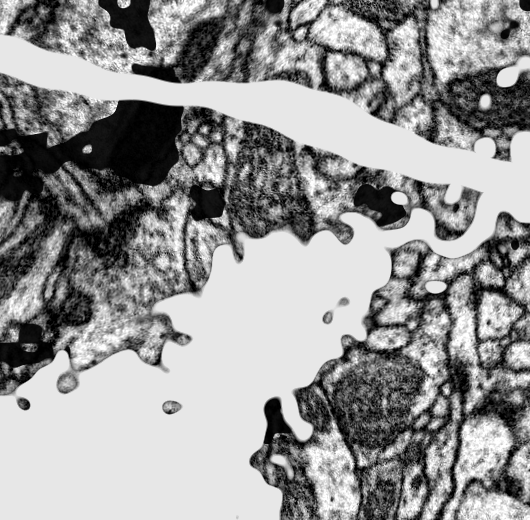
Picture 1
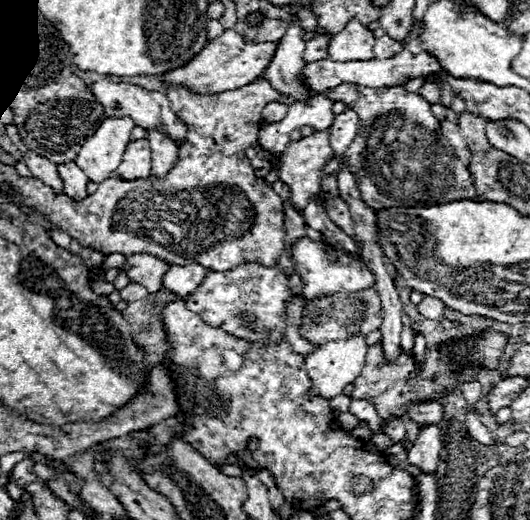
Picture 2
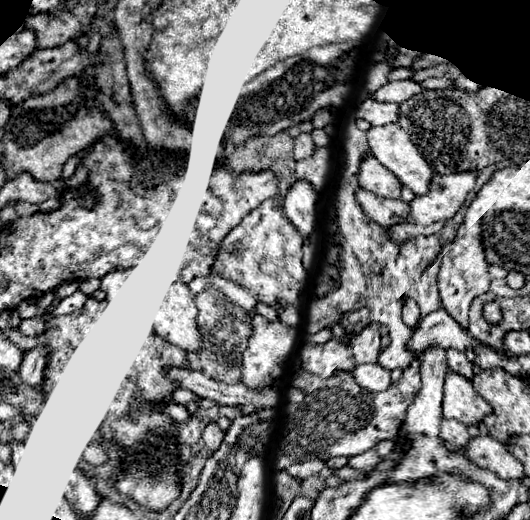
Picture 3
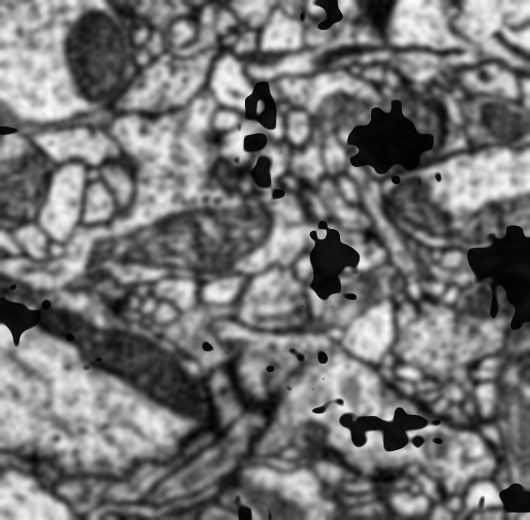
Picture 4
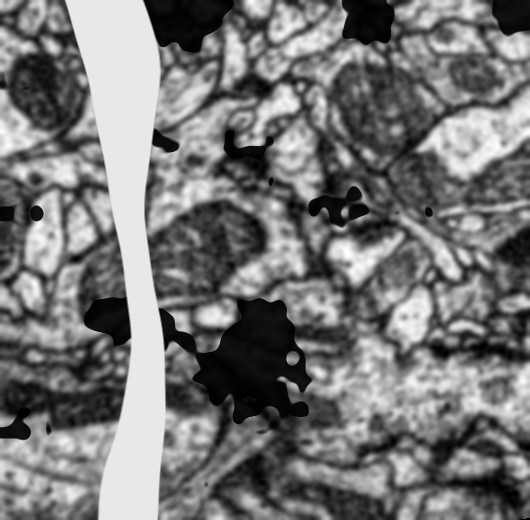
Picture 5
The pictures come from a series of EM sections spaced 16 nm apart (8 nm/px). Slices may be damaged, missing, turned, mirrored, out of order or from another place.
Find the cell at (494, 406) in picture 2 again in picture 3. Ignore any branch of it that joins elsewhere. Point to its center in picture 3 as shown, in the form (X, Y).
(75, 487)

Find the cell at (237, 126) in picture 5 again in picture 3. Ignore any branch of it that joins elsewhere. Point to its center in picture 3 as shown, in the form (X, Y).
(411, 313)

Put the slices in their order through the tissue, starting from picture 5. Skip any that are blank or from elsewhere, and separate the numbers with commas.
5, 2, 3, 1, 4

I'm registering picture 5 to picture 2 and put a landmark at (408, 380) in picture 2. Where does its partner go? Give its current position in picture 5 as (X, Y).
(485, 284)

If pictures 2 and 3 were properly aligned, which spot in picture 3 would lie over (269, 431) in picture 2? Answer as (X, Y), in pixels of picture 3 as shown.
(95, 221)

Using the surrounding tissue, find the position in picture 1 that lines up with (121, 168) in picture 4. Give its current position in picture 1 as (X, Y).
(381, 103)

